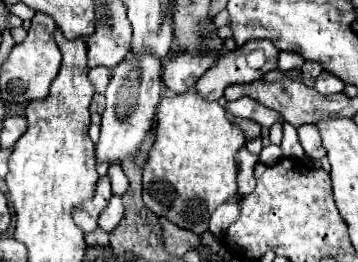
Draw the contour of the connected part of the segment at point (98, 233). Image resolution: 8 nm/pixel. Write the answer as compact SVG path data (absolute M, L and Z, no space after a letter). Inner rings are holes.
M97 228L95 232L85 234L85 240L88 246L107 246L109 244L109 234ZM95 244L95 245L92 245Z

